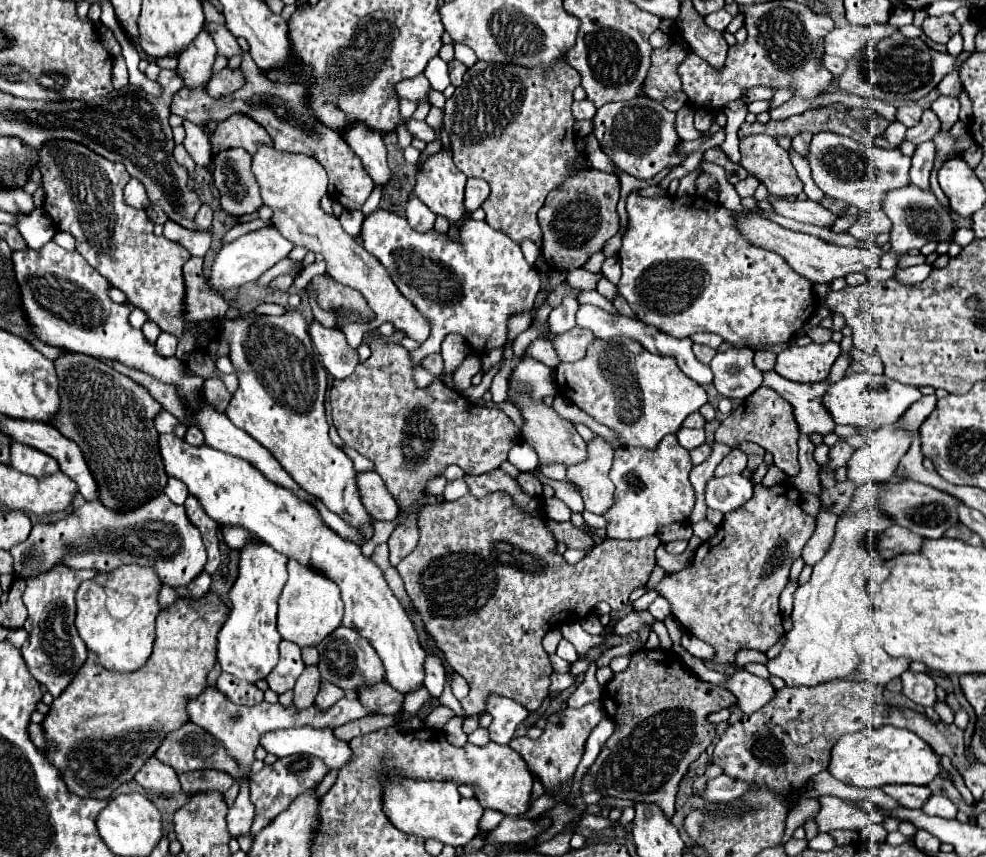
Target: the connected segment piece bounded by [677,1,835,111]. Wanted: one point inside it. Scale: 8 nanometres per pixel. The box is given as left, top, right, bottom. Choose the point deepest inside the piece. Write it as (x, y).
(784, 48)

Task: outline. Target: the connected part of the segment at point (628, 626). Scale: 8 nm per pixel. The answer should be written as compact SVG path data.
M645 609L645 611L631 611L627 613L625 619L621 619L617 625L615 625L615 631L619 635L629 635L633 631L637 631L639 627L645 627L645 625L653 625L655 623L655 617Z

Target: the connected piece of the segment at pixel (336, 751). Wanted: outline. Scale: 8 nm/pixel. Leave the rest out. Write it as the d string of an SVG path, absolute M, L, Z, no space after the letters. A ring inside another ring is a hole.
M299 727L299 729L271 731L263 735L261 745L277 757L287 757L295 753L319 757L329 767L329 771L333 769L339 771L353 759L349 743L337 739L331 729L313 731L311 727Z

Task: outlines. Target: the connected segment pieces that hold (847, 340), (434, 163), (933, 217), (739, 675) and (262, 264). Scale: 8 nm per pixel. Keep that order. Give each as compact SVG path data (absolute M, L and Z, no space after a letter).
M843 337L841 341L841 355L839 359L833 363L831 367L831 373L827 377L827 381L821 381L821 383L795 383L795 381L789 381L789 379L783 379L781 375L777 375L775 371L765 371L763 373L763 385L777 391L791 407L793 407L793 413L795 413L795 421L799 423L799 429L801 433L807 433L807 435L813 435L813 433L821 433L821 435L827 435L833 431L835 427L835 421L831 419L831 413L827 411L827 407L823 405L823 397L827 393L827 389L837 383L839 379L845 377L845 371L849 367L849 355L847 351L853 347L853 339L851 337Z
M441 149L439 153L429 155L423 163L419 163L419 169L417 169L417 175L415 175L413 195L419 197L433 213L445 215L449 219L449 223L457 223L465 215L465 207L463 207L465 181L467 181L467 177L453 163L453 151Z
M913 185L903 187L899 191L889 191L883 199L883 209L887 209L887 215L893 221L891 237L889 237L889 251L885 251L881 259L883 269L891 269L897 265L899 257L903 257L913 247L923 247L927 241L945 241L953 235L953 225L949 219L949 213L939 205L935 195L931 191L921 191Z
M747 671L733 673L733 677L725 683L725 689L737 697L737 707L743 713L753 713L775 697L775 689L767 679L761 679Z
M275 227L251 231L251 233L235 239L233 243L225 245L217 253L215 263L211 267L211 277L205 283L207 283L207 287L211 287L217 293L239 289L247 281L257 281L269 267L273 267L277 261L285 259L291 249L293 249L293 243L287 243L287 239L283 239L283 235L279 235L279 231L275 231Z

